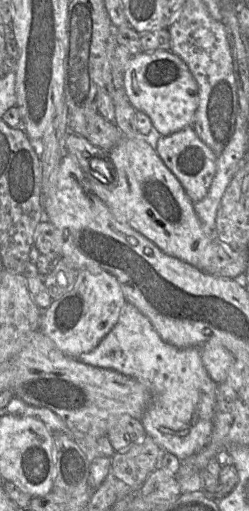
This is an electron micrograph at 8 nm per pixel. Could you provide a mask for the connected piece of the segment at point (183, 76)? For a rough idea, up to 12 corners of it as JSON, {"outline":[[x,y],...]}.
{"outline":[[178,55],[132,56],[130,104],[161,136],[192,125],[198,84]]}

